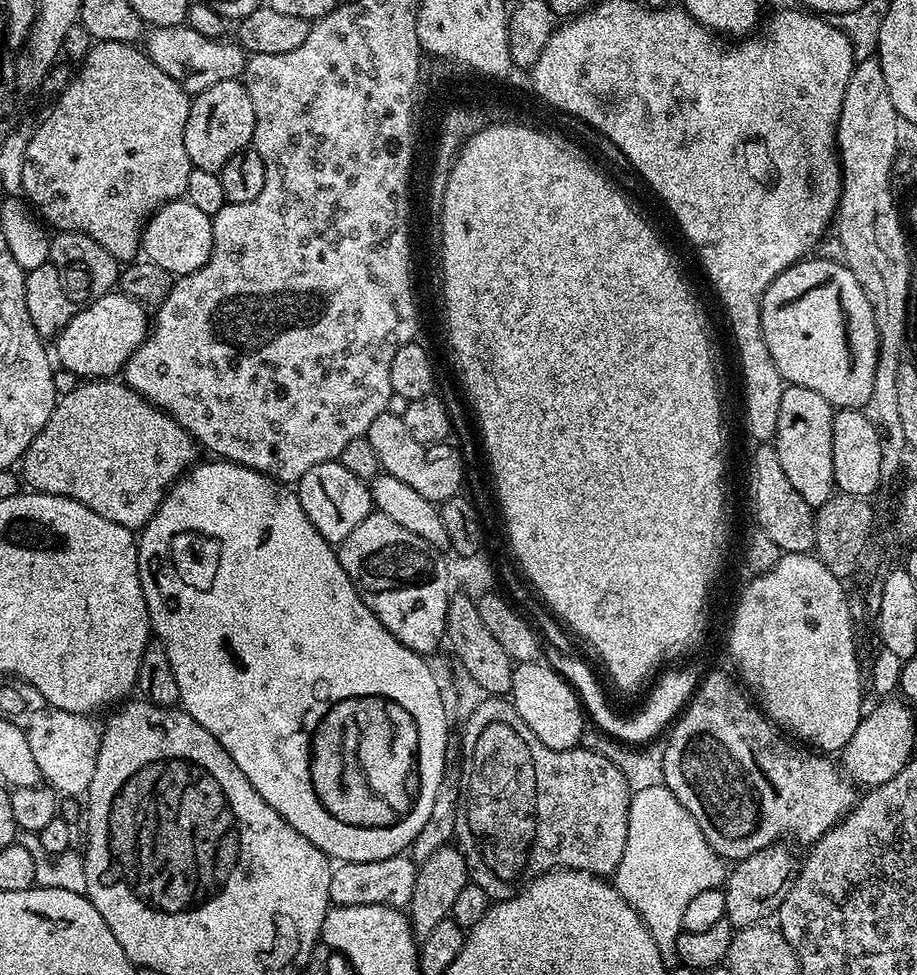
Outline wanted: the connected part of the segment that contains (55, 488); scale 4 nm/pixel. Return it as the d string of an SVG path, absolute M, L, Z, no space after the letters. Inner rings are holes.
M88 378L83 382L77 383L76 388L70 390L70 394L57 399L54 410L46 422L46 426L42 426L42 430L34 438L34 442L24 451L18 468L22 473L23 483L31 491L45 492L51 496L65 496L71 500L77 500L85 504L90 510L94 510L94 514L102 514L102 518L106 518L118 526L140 530L147 524L148 519L156 513L158 506L164 501L164 497L167 496L172 485L197 463L198 457L196 457L196 452L198 453L198 445L192 439L191 434L173 416L169 416L168 413L163 412L161 408L156 407L145 396L138 395L133 388L129 388L127 384L116 378Z

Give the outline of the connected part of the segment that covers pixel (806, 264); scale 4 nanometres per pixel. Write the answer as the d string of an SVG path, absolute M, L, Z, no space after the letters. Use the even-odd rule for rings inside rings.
M805 258L792 264L782 270L774 282L770 282L760 307L762 338L785 385L806 386L806 390L822 394L833 409L860 410L870 398L870 390L874 390L874 366L880 357L874 310L870 306L870 298L866 298L866 290L858 286L858 278L854 278L847 264L812 259Z

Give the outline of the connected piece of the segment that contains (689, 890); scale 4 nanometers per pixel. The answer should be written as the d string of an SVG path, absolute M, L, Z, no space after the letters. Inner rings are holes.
M661 783L632 792L626 850L622 850L622 862L618 862L616 867L614 886L642 918L665 958L676 951L686 905L697 894L702 894L702 890L719 888L725 880L725 861L710 846L710 842L706 842L690 810L674 798L670 789Z

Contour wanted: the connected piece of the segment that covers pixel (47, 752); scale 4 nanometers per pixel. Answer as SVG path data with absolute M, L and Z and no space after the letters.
M47 709L35 711L29 716L31 718L26 723L25 732L41 777L63 795L85 795L93 781L94 767L97 766L99 729L83 713Z

